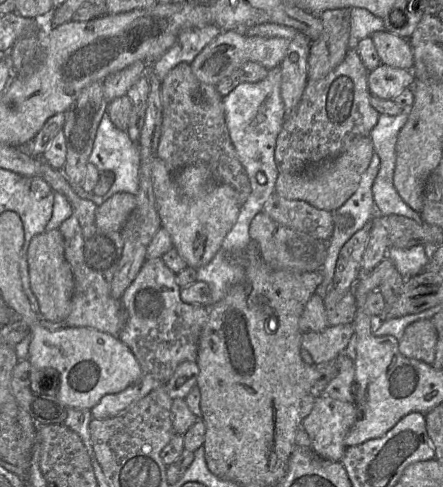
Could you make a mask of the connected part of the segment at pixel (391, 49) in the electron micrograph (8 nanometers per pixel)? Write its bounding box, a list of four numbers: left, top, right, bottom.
[371,30,414,71]

